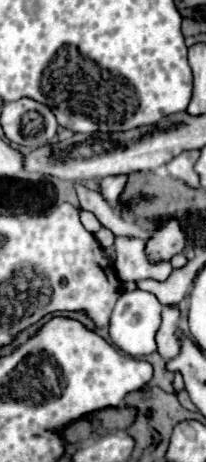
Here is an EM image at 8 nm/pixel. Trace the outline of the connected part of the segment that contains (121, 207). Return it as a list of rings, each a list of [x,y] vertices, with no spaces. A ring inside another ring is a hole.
[[[112,175],[112,177],[104,177],[100,181],[100,193],[102,197],[112,205],[112,209],[118,213],[118,215],[128,215],[130,219],[134,221],[140,221],[138,217],[134,217],[128,209],[128,205],[122,201],[122,193],[126,189],[126,183],[128,183],[128,175]]]

